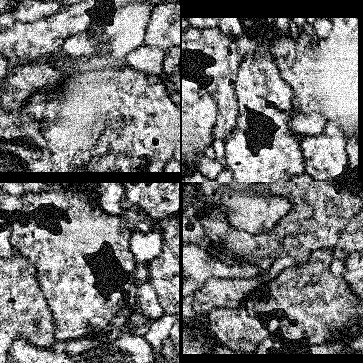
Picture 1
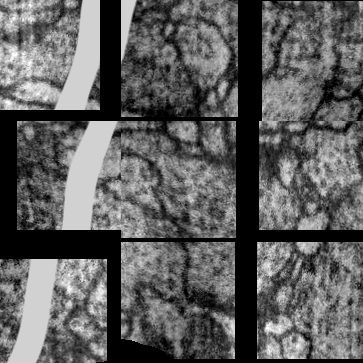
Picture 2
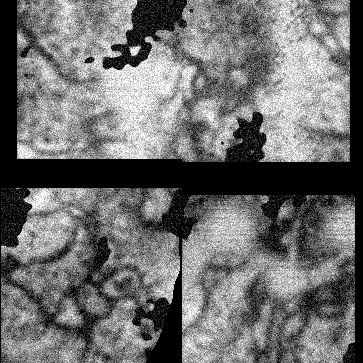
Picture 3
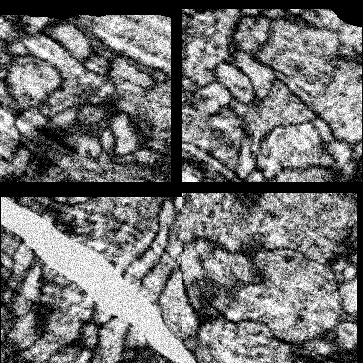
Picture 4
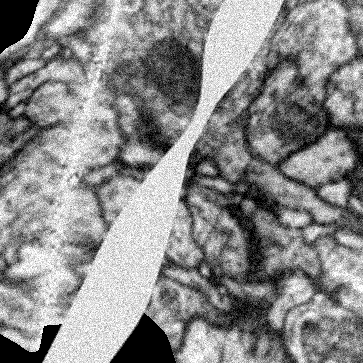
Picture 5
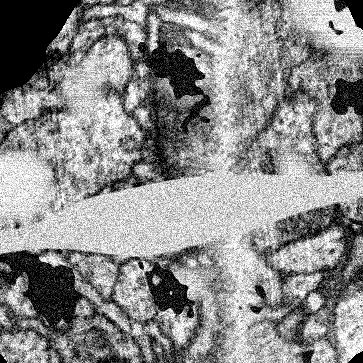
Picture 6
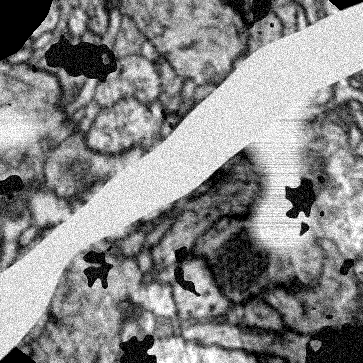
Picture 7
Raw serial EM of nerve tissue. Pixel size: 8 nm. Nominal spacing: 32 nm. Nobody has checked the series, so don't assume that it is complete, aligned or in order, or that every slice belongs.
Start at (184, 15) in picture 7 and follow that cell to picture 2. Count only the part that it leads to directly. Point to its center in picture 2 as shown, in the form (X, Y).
(289, 97)

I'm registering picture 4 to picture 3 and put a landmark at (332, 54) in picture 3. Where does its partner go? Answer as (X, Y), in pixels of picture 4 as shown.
(329, 127)

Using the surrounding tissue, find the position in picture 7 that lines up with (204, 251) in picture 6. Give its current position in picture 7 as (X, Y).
(216, 182)

